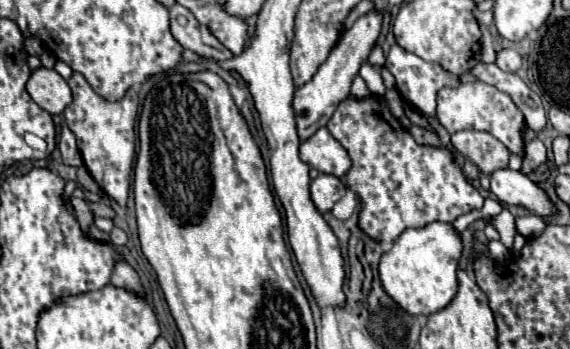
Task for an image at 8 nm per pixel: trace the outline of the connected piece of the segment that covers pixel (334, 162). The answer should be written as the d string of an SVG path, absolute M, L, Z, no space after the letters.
M326 127L318 129L300 145L300 159L320 173L330 173L336 177L344 177L352 165L348 151L328 133Z

